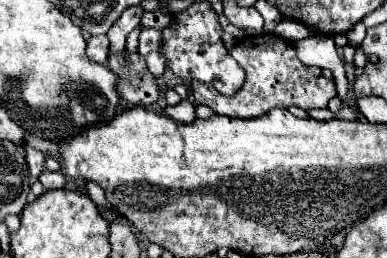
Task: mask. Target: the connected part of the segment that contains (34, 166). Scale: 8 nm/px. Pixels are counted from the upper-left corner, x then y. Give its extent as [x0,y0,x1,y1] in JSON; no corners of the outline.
[25,144,45,180]

